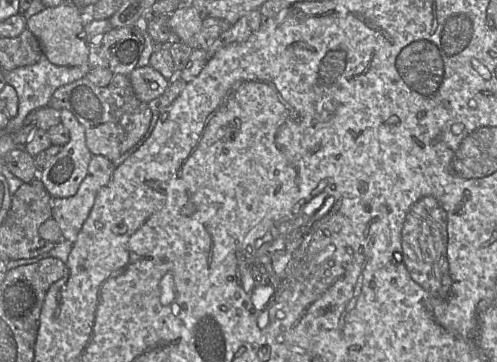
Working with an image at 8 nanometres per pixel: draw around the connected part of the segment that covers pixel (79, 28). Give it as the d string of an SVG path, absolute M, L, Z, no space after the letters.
M73 4L47 7L26 21L26 26L37 38L46 58L54 65L67 67L87 67L89 43L86 40L80 9Z

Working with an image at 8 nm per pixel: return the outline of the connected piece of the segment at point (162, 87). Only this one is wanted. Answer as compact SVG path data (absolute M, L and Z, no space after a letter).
M150 65L136 67L129 74L129 79L136 97L145 103L161 96L170 84L169 80Z

